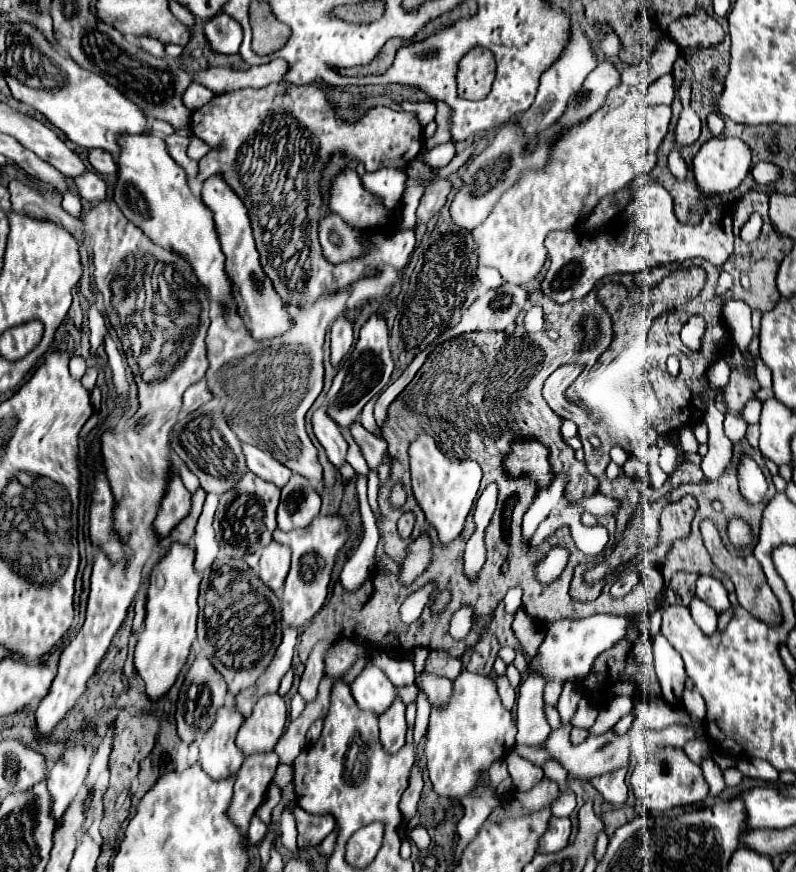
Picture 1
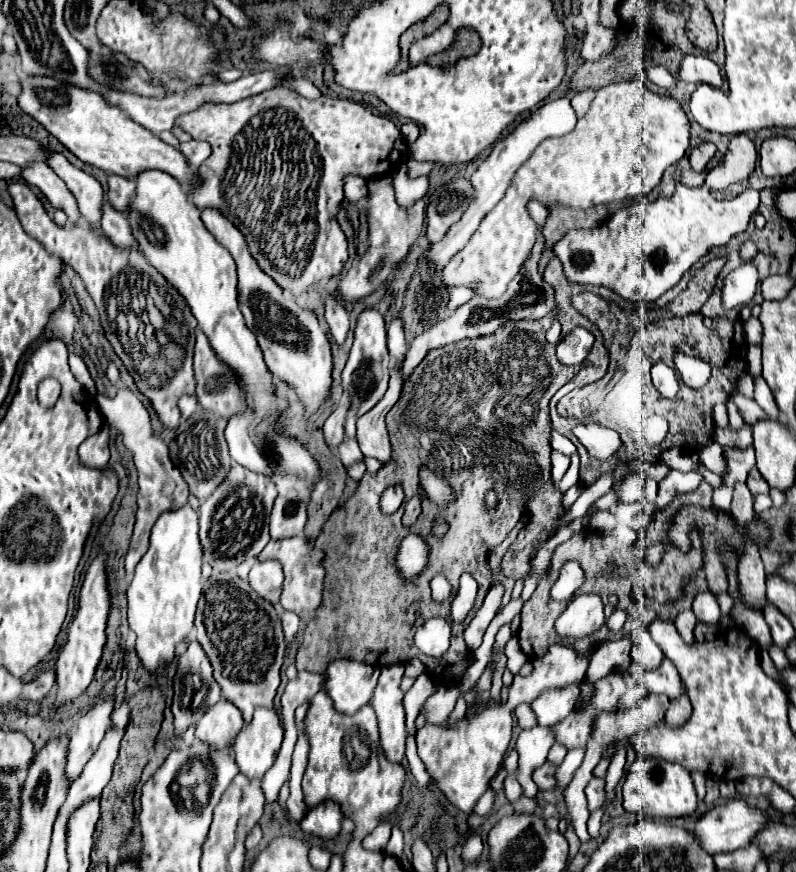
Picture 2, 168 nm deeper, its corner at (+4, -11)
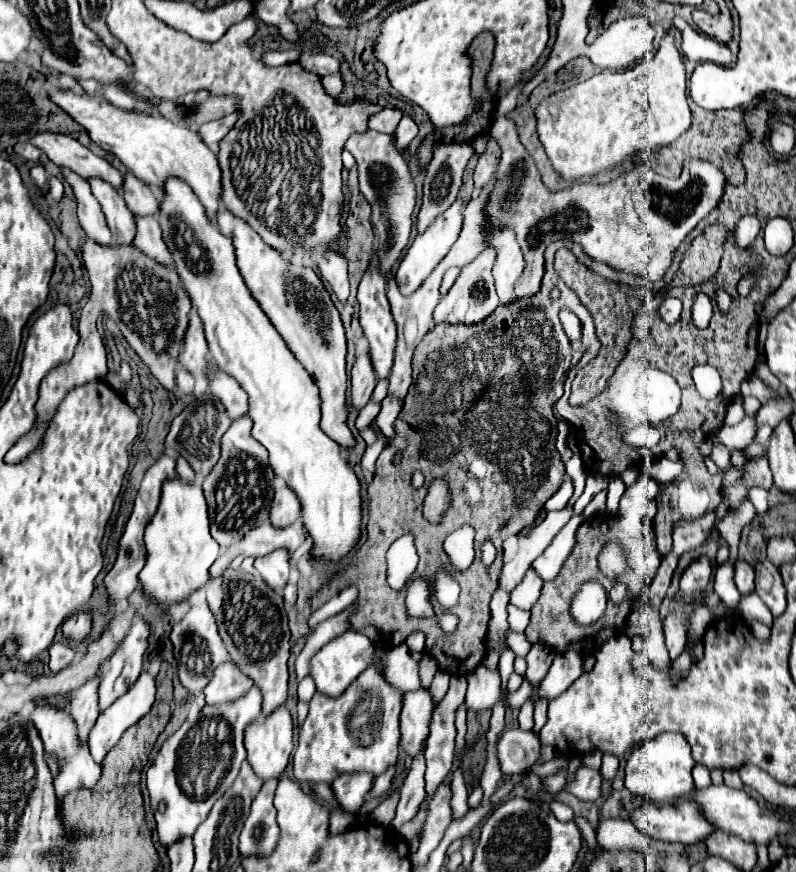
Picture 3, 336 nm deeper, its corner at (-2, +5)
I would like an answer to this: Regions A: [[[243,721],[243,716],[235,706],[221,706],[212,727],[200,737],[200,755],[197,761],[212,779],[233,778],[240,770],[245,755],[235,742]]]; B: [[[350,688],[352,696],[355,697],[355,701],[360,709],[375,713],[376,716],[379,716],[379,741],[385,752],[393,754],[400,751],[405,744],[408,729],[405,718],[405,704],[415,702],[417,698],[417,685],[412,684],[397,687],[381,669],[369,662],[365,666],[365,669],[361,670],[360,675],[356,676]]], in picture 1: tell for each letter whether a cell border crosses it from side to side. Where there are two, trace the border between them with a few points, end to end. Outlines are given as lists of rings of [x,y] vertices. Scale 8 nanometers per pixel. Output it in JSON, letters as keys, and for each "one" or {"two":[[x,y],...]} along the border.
{"A":"one","B":{"two":[[405,703],[397,698],[378,715]]}}

